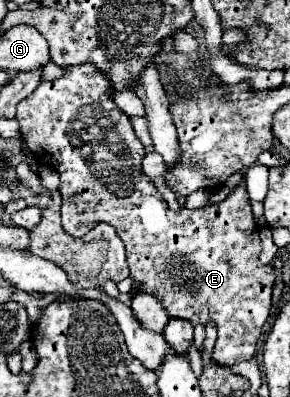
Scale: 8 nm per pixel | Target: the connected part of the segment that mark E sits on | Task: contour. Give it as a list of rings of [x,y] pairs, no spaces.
[[[76,65],[76,67],[70,67],[66,71],[64,77],[60,79],[54,79],[54,81],[44,81],[42,85],[38,85],[34,89],[34,93],[30,93],[24,101],[20,101],[18,105],[18,113],[16,113],[16,119],[20,123],[20,133],[22,133],[22,139],[26,141],[28,149],[36,155],[36,159],[44,165],[52,165],[58,173],[60,173],[60,193],[64,193],[64,199],[62,199],[62,225],[64,225],[64,231],[72,237],[84,237],[98,221],[106,221],[110,223],[118,237],[124,241],[126,245],[126,257],[128,257],[128,265],[130,265],[130,277],[134,279],[136,287],[132,289],[132,293],[138,289],[138,287],[144,287],[146,291],[154,293],[160,297],[162,305],[166,307],[168,315],[174,315],[174,317],[182,317],[182,319],[190,319],[194,325],[196,323],[206,323],[206,321],[216,321],[218,325],[218,339],[216,339],[216,345],[214,345],[214,353],[212,353],[212,359],[218,363],[218,365],[236,365],[236,363],[242,363],[242,361],[248,361],[254,357],[256,353],[256,343],[258,343],[258,337],[262,333],[262,327],[270,315],[270,307],[272,307],[272,285],[274,285],[274,271],[272,271],[272,265],[262,265],[258,261],[258,255],[260,255],[260,239],[258,239],[258,225],[252,217],[252,207],[250,207],[250,199],[246,195],[246,183],[244,179],[240,181],[238,187],[234,187],[228,197],[222,201],[222,203],[214,203],[214,205],[206,205],[202,209],[178,209],[178,211],[172,211],[168,209],[164,197],[158,193],[158,189],[154,187],[152,181],[148,181],[142,173],[142,159],[144,159],[144,147],[142,143],[138,141],[138,137],[134,135],[134,129],[130,125],[130,119],[114,105],[114,101],[110,99],[110,93],[112,93],[112,87],[110,83],[104,79],[102,73],[96,73],[96,69],[92,65]]]

